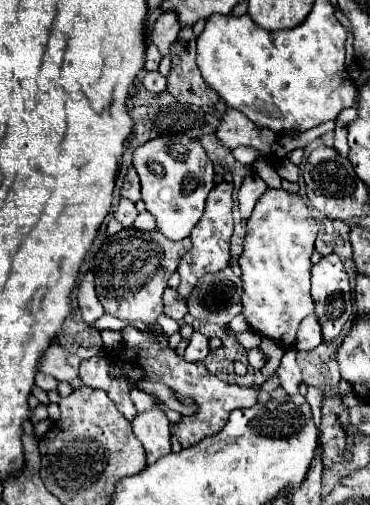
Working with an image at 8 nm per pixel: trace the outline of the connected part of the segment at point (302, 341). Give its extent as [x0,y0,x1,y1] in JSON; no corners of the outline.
[295,314,323,350]

